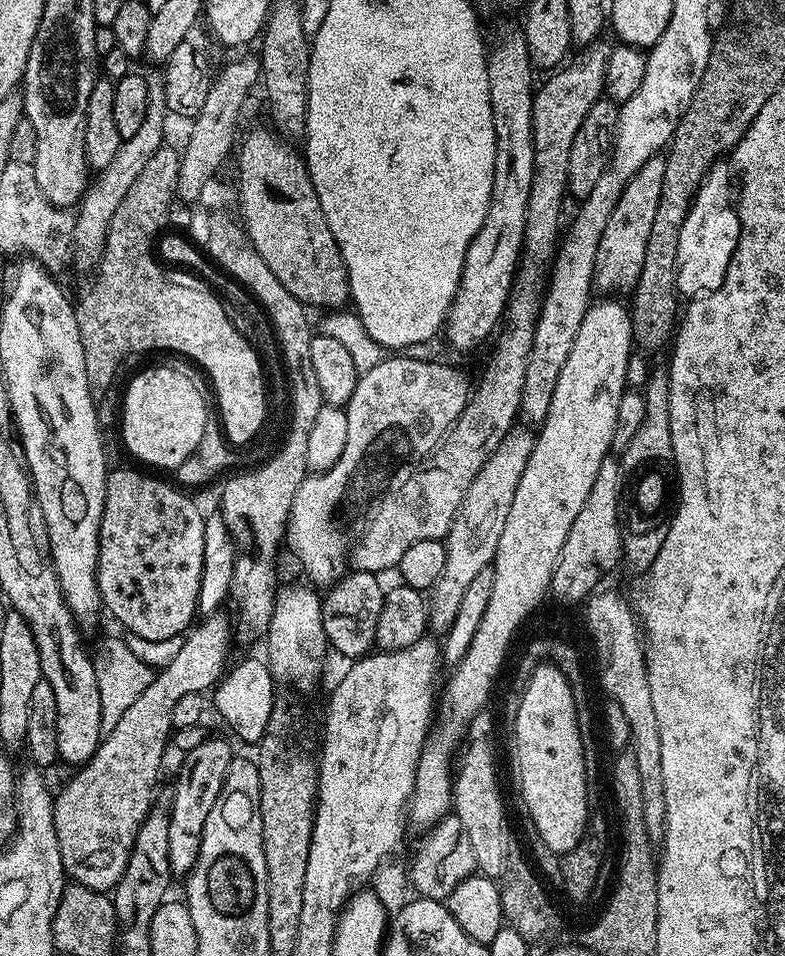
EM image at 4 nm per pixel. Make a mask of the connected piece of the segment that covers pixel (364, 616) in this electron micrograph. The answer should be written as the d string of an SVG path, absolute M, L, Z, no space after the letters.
M349 571L323 593L322 630L326 634L331 651L341 652L345 661L351 662L369 655L373 651L378 630L378 614L382 614L385 585L380 585L381 577L375 572Z

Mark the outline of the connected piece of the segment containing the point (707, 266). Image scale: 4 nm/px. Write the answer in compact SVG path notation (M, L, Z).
M718 162L706 174L678 238L676 290L681 297L704 298L722 286L730 258L738 246L740 214L734 199L734 172Z

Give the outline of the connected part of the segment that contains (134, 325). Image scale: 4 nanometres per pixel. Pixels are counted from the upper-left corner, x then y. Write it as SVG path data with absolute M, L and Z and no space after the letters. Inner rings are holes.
M171 146L160 148L158 154L154 154L154 158L150 158L150 162L146 162L142 174L138 174L138 178L134 178L134 186L130 186L130 190L126 190L126 198L122 198L122 202L118 202L118 210L114 210L114 218L110 218L110 226L108 227L106 242L104 243L104 255L100 257L94 269L94 275L96 277L93 278L92 285L81 294L80 301L77 299L74 304L76 321L78 322L78 334L82 338L82 350L86 354L86 378L88 379L89 386L93 390L111 389L116 384L114 383L116 380L116 371L119 370L120 363L131 352L152 352L155 348L161 348L164 352L181 352L182 355L189 356L208 375L208 380L212 383L213 390L216 391L216 404L220 407L218 419L222 425L224 439L233 446L239 446L239 444L250 443L263 430L264 419L268 416L268 392L264 389L264 368L260 365L261 353L235 329L228 316L229 309L222 303L219 295L216 297L207 288L206 285L208 284L199 275L193 274L188 270L181 270L179 267L165 266L154 255L154 241L161 235L162 229L160 227L165 227L168 224L168 211L174 203L174 197L176 196L180 158L181 153L177 149L175 152Z

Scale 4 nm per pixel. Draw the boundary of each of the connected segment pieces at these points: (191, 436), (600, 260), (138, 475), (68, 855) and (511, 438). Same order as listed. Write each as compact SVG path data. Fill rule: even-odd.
M148 368L140 372L128 384L128 393L122 396L122 423L118 431L124 435L124 444L132 456L137 456L144 464L153 464L156 468L174 470L202 442L202 434L206 430L206 422L210 418L208 404L200 393L200 388L184 372L176 368Z
M652 156L622 190L618 206L614 206L614 214L610 214L606 230L602 230L598 254L594 258L592 282L597 293L628 294L636 287L638 274L642 274L642 258L646 258L646 238L650 238L654 210L658 210L658 198L662 194L662 174L666 174L664 156Z
M113 467L108 473L106 498L104 499L104 513L100 523L100 549L98 550L98 590L103 607L125 628L125 633L138 638L150 638L150 642L158 642L162 638L174 638L187 633L193 627L198 616L198 592L202 586L202 550L206 547L206 530L204 522L205 513L200 513L200 508L191 500L187 491L181 490L175 483L167 484L156 476L147 476L144 472L135 472L132 468Z
M224 614L203 617L184 636L182 650L178 650L174 662L170 662L153 675L150 686L146 686L146 690L138 694L138 699L130 706L130 710L126 710L126 714L118 718L118 726L101 739L96 753L77 771L80 773L61 792L55 793L52 806L54 826L62 850L64 871L75 883L92 888L95 892L107 893L115 889L128 865L132 843L138 834L140 823L148 817L154 804L152 787L160 776L160 759L164 756L164 747L167 744L169 746L174 732L174 705L178 703L178 698L182 698L182 694L204 692L224 676L229 663L228 647L231 646L232 640L234 641L234 628L229 617L228 620Z
M513 427L506 438L502 438L498 450L494 450L482 470L478 470L478 478L474 478L450 526L446 537L446 570L442 570L438 582L434 582L426 596L428 626L433 633L447 632L458 615L458 604L462 602L462 594L466 594L471 580L478 575L478 570L489 567L496 559L502 529L506 526L506 517L510 515L510 506L514 502L514 490L518 490L522 470L526 470L526 462L530 462L530 454L534 450L533 433L528 433L527 427L520 427Z

